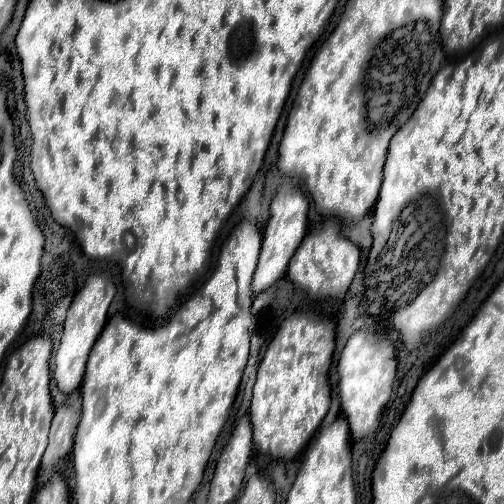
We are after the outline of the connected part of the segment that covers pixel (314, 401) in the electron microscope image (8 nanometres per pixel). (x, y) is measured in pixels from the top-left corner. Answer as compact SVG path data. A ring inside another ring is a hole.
M291 314L285 318L269 342L263 360L257 370L257 382L253 386L253 400L249 408L249 418L253 424L253 444L261 454L273 458L291 460L295 458L317 432L321 420L325 418L331 406L331 386L329 386L329 368L335 348L335 320L309 320L305 314Z

